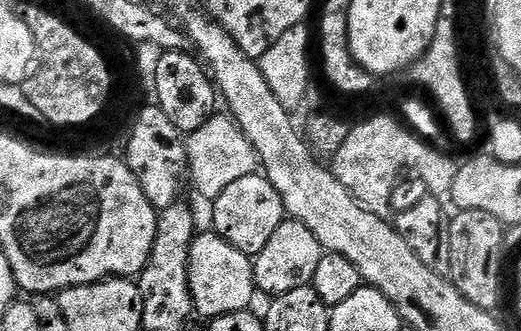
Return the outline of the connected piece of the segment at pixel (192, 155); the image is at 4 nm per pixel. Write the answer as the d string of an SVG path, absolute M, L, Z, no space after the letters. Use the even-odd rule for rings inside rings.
M217 113L206 124L202 124L202 128L187 135L186 141L191 183L193 181L196 184L197 192L207 200L222 196L222 192L226 192L234 180L257 173L256 149L227 113Z

